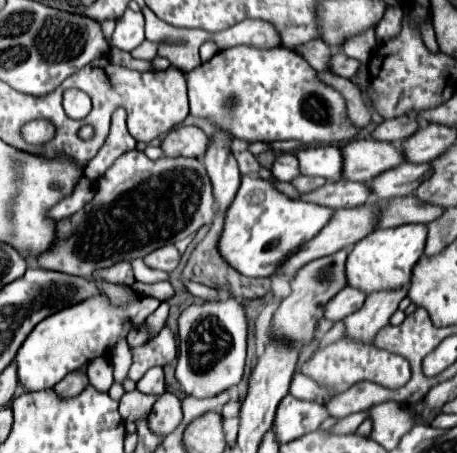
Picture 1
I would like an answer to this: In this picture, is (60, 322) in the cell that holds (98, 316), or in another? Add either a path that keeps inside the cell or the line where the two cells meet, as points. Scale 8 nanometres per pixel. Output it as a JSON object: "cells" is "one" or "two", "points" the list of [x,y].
{"cells":"one","points":[[74,330]]}

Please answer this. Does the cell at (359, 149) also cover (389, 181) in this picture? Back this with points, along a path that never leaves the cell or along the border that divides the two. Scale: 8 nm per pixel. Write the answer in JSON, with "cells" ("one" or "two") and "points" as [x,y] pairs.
{"cells":"two","points":[[369,183],[374,178],[381,176],[382,172],[397,168],[402,162],[406,161]]}

